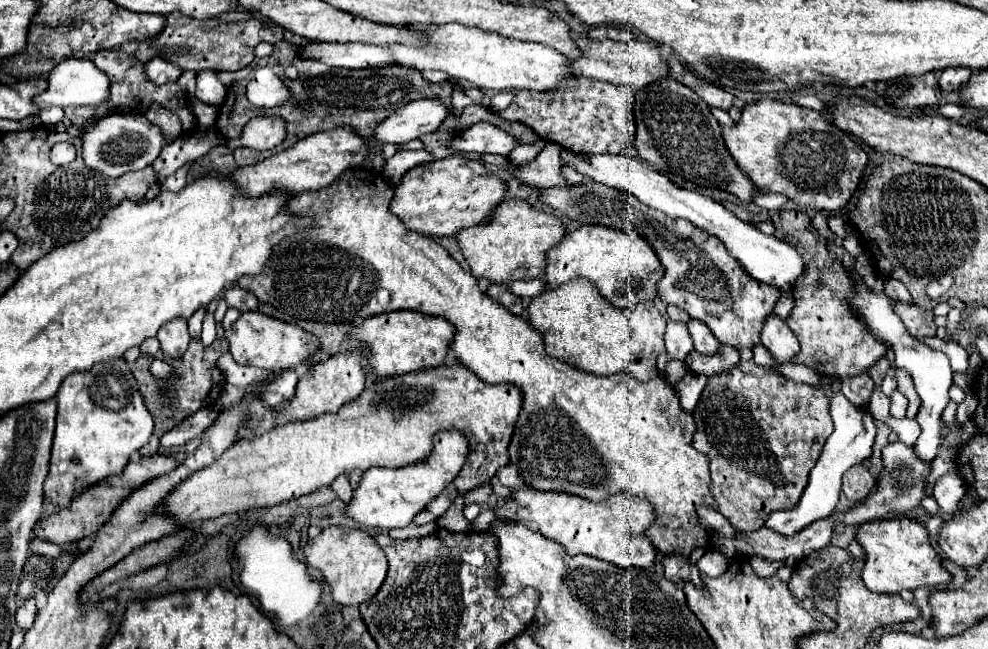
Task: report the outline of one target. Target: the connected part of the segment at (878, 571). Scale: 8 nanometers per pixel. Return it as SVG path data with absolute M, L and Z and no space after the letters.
M872 520L858 528L856 540L862 544L868 556L862 570L862 580L872 592L900 594L902 590L916 590L924 586L948 586L952 580L950 572L942 566L940 556L930 544L928 530L916 520Z

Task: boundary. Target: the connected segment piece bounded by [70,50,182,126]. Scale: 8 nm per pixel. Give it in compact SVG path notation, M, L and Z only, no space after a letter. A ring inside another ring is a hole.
M100 50L94 54L92 60L108 78L110 78L110 98L104 106L98 108L70 108L70 122L74 126L84 126L86 122L90 122L92 118L100 118L100 116L108 116L110 112L132 112L132 102L148 102L148 104L158 104L164 106L168 110L176 110L180 112L180 86L174 84L164 84L164 86L156 86L152 84L146 74L144 74L144 66L140 60L132 58L130 54L126 54L124 50Z

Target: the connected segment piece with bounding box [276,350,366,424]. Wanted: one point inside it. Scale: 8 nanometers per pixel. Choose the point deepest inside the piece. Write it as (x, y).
(327, 386)

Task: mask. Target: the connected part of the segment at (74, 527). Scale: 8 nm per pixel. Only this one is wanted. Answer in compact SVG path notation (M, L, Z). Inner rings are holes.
M156 454L150 458L140 458L138 462L130 462L124 472L116 478L108 478L104 482L98 482L98 486L88 486L88 490L84 490L84 494L76 494L76 498L60 512L54 512L50 516L44 516L36 530L34 530L34 538L44 540L44 542L54 542L54 544L70 544L70 542L80 542L92 534L96 534L96 530L110 520L112 512L120 506L120 502L136 488L142 486L144 482L148 482L150 478L156 478L160 474L166 474L170 470L176 468L176 460L172 456L164 456L164 454Z

